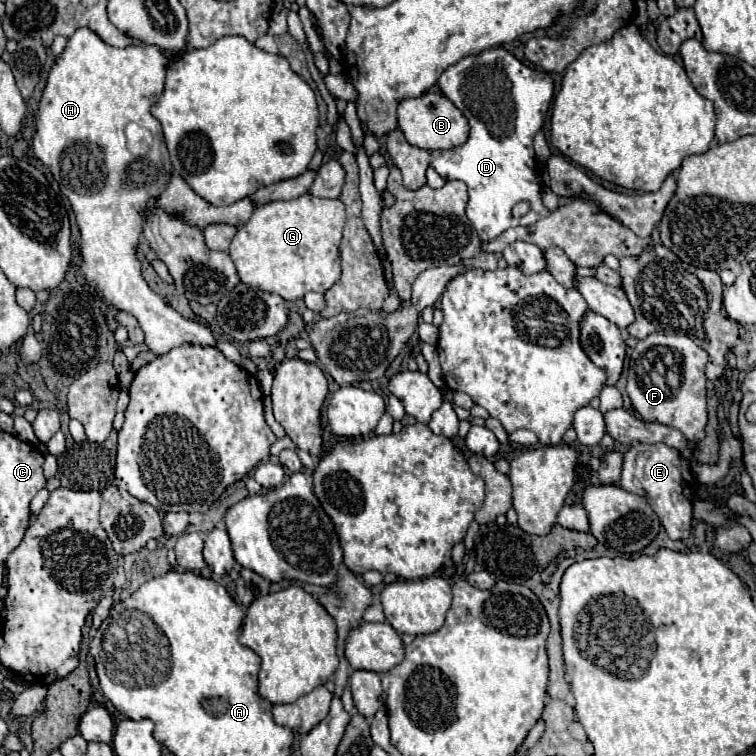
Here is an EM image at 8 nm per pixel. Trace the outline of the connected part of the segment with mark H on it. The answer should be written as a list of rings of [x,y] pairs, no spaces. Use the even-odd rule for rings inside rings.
[[[79,28],[69,38],[65,52],[55,60],[49,72],[47,86],[39,102],[37,132],[33,136],[31,146],[35,156],[45,166],[49,166],[57,184],[61,186],[61,192],[69,198],[73,206],[81,230],[81,272],[85,274],[85,280],[93,282],[93,286],[97,286],[97,294],[101,294],[111,306],[125,310],[139,320],[145,332],[145,344],[157,356],[167,354],[171,348],[181,346],[185,342],[199,346],[215,346],[215,336],[207,326],[183,318],[147,286],[147,282],[141,276],[141,264],[135,256],[135,246],[143,228],[143,214],[147,202],[159,196],[171,180],[171,160],[165,146],[163,130],[157,118],[153,118],[151,114],[151,106],[165,90],[165,72],[167,58],[157,46],[115,48],[101,42],[101,38],[97,38],[97,34],[93,34],[89,28]],[[129,122],[137,122],[149,128],[153,134],[153,148],[143,158],[137,158],[127,150],[125,126]]]

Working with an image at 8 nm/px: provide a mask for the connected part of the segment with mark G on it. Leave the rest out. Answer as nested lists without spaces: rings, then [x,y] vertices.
[[[303,194],[287,202],[269,202],[257,206],[253,210],[251,220],[237,230],[235,238],[231,240],[229,254],[243,284],[279,294],[289,302],[297,302],[303,300],[307,292],[327,292],[339,280],[341,276],[339,244],[343,226],[345,226],[345,206],[341,206],[341,200],[315,198],[311,194]]]

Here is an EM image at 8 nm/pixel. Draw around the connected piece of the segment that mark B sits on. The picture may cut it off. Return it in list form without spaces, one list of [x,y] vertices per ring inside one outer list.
[[[425,92],[419,98],[407,98],[399,104],[399,128],[403,130],[409,144],[423,150],[449,150],[467,142],[469,122],[463,112],[443,94]]]

